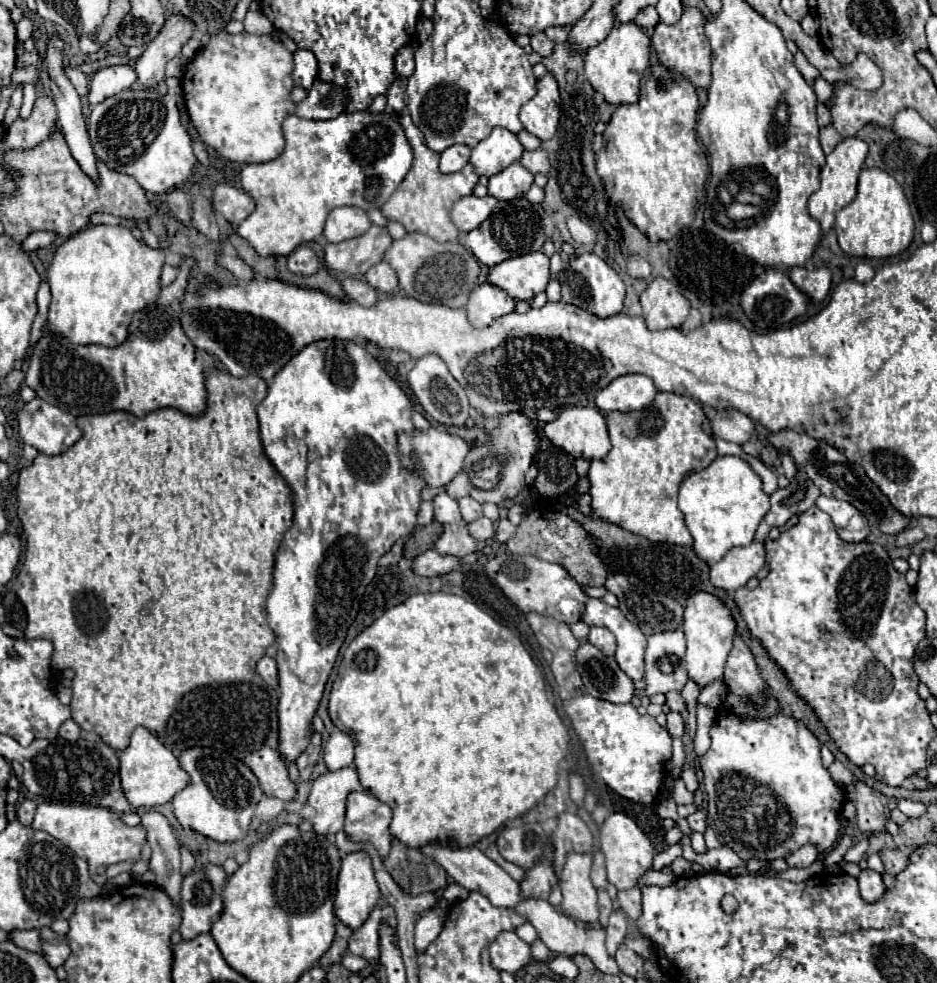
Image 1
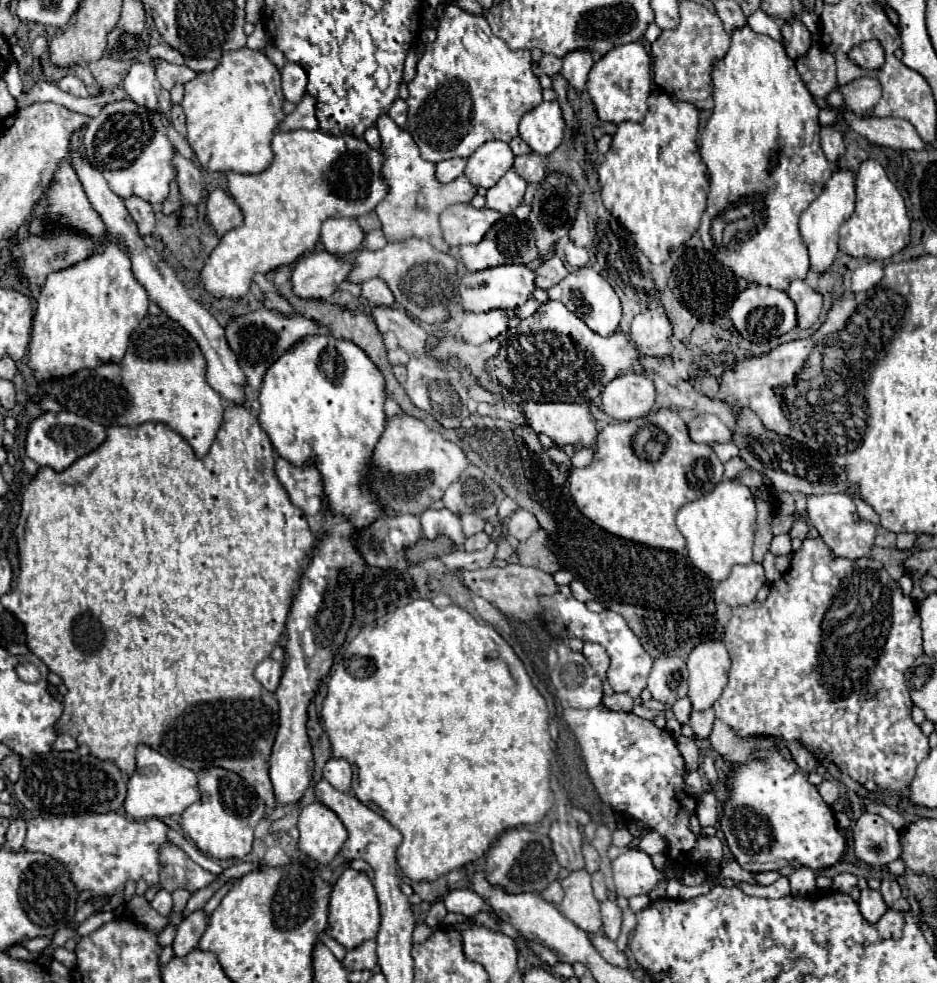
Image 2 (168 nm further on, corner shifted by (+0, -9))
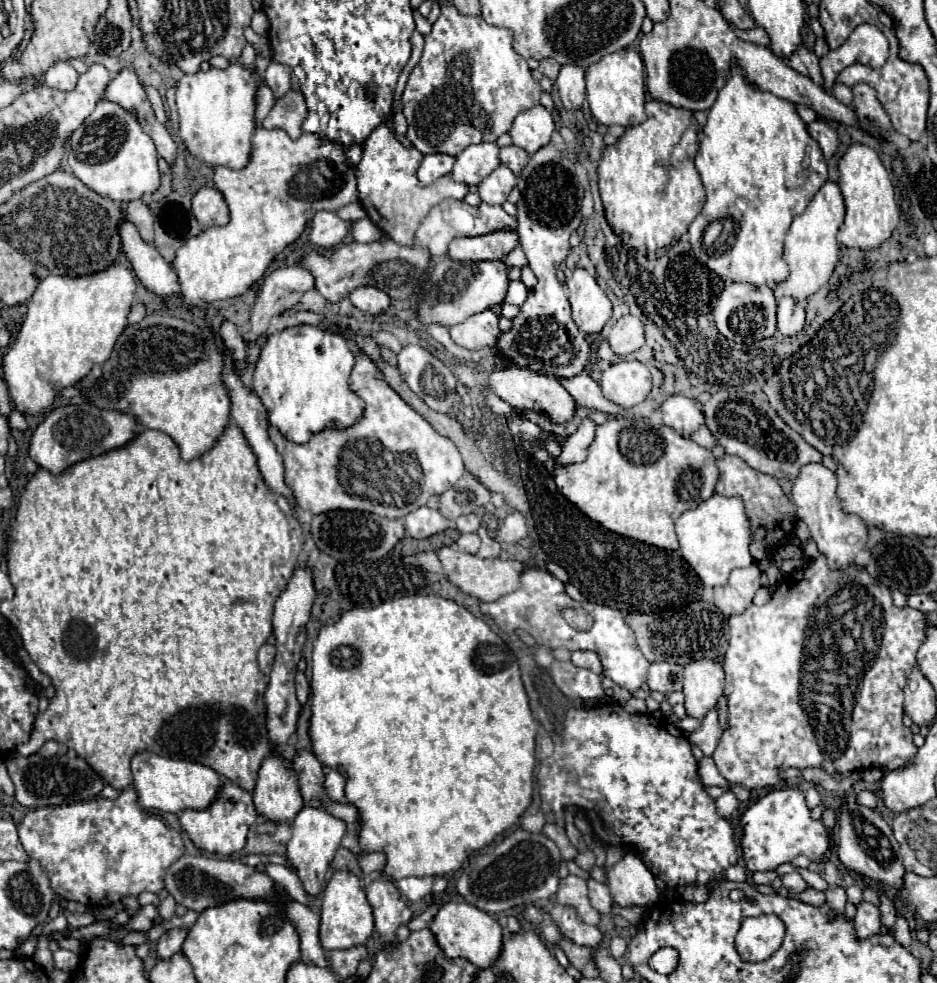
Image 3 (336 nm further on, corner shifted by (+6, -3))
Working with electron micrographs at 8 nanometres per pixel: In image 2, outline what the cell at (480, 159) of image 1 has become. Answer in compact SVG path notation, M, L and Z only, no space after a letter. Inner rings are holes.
M486 142L482 144L466 164L464 174L474 186L492 188L514 164L514 154L506 142Z

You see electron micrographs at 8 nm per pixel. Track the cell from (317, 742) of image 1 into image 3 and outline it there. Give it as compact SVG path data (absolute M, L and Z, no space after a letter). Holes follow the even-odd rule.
M296 670L296 676L294 676L294 684L296 684L296 694L298 694L298 700L304 704L306 702L306 698L308 698L308 692L310 692L310 684L308 684L308 680L306 680L306 674L304 672L300 672L300 670Z

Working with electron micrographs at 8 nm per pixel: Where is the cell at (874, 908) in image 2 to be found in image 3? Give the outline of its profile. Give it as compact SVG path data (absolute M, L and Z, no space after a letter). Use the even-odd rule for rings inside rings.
M860 902L858 910L856 910L856 916L854 916L854 930L856 930L856 938L858 940L866 940L874 934L880 932L880 910L874 906L874 904L868 904L868 902Z

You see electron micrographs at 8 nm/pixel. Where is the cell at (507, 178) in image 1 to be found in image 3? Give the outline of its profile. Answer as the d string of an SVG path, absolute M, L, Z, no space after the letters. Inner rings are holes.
M500 164L488 178L484 178L478 184L478 194L486 204L504 204L514 186L516 186L514 172L508 166Z

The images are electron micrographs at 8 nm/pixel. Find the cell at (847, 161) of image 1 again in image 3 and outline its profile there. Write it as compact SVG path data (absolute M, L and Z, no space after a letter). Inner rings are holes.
M826 182L814 200L808 204L806 212L794 218L786 240L784 240L784 260L790 268L790 274L784 282L774 288L774 296L780 300L784 296L796 300L796 304L806 302L812 294L816 294L822 286L828 284L838 260L840 246L836 240L836 232L844 222L844 200L840 196L840 188L834 182Z

